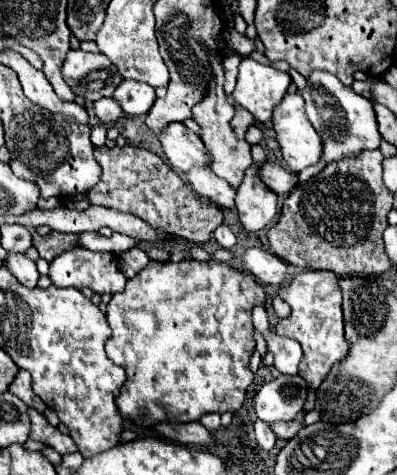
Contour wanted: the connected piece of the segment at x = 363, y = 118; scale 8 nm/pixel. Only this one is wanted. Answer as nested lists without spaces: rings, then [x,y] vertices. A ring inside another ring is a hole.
[[[313,71],[307,77],[305,89],[301,89],[301,95],[305,99],[307,119],[317,129],[323,141],[323,157],[319,165],[313,165],[311,169],[303,169],[299,173],[299,183],[305,183],[309,177],[319,173],[327,163],[339,161],[339,157],[345,155],[359,155],[363,149],[377,149],[381,143],[381,135],[377,131],[377,121],[373,113],[373,105],[369,99],[355,93],[351,87],[343,85],[335,75],[329,71]]]

